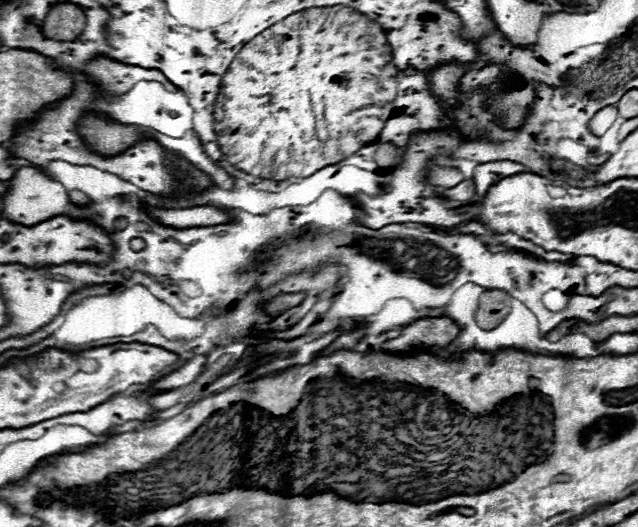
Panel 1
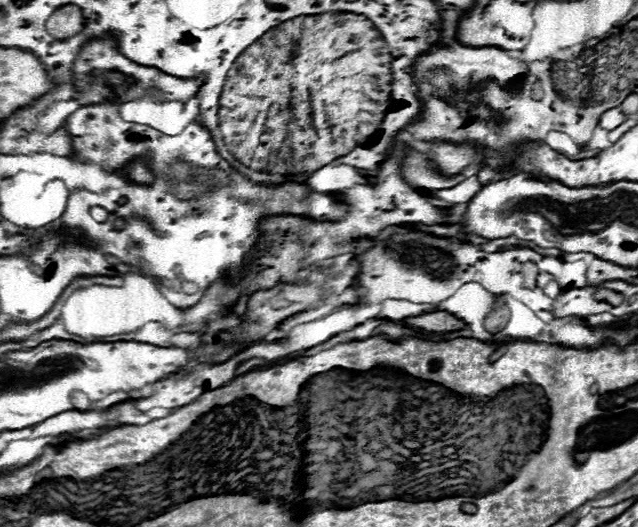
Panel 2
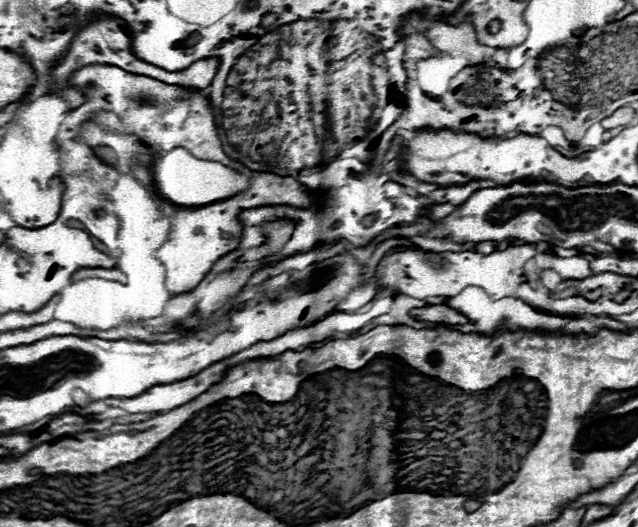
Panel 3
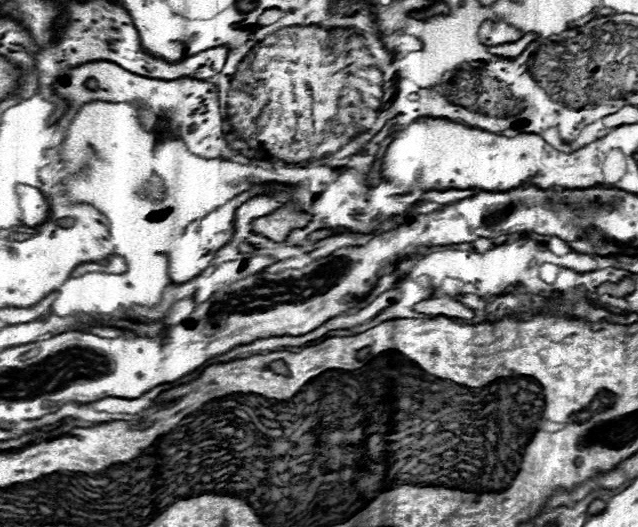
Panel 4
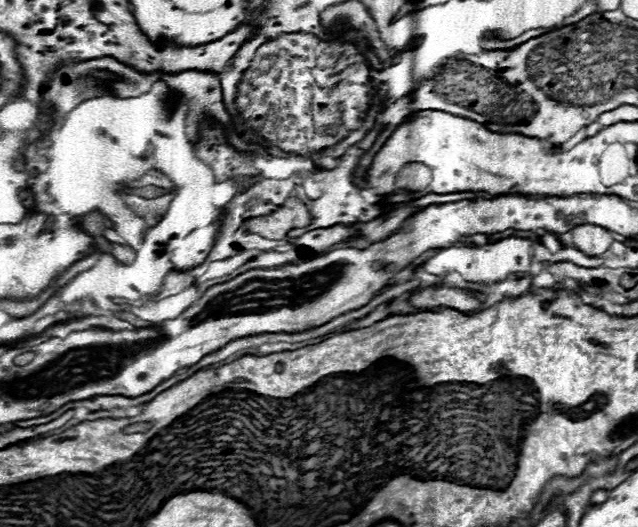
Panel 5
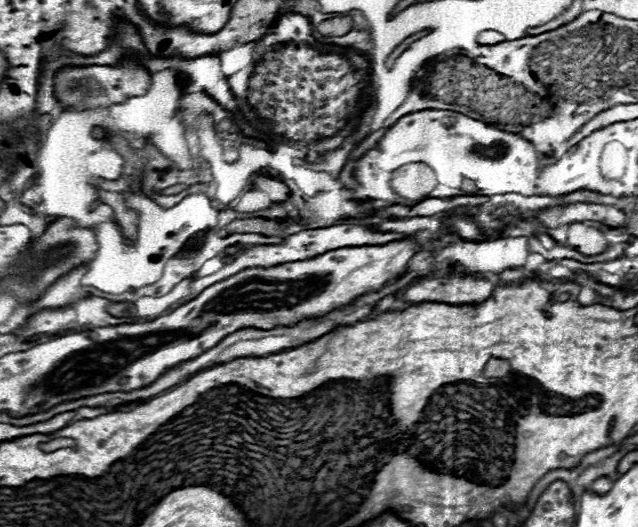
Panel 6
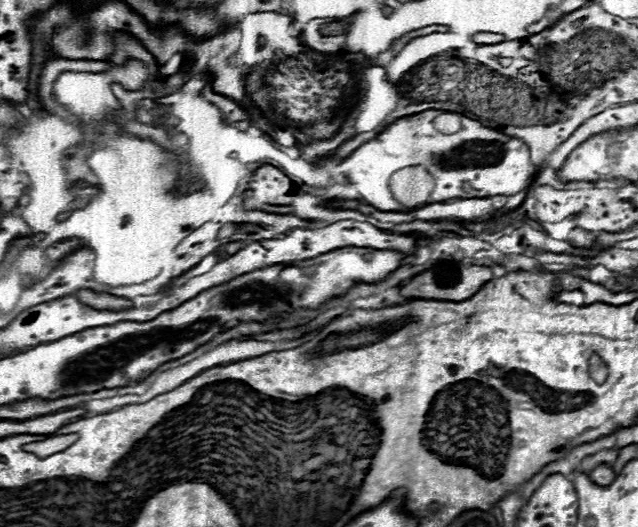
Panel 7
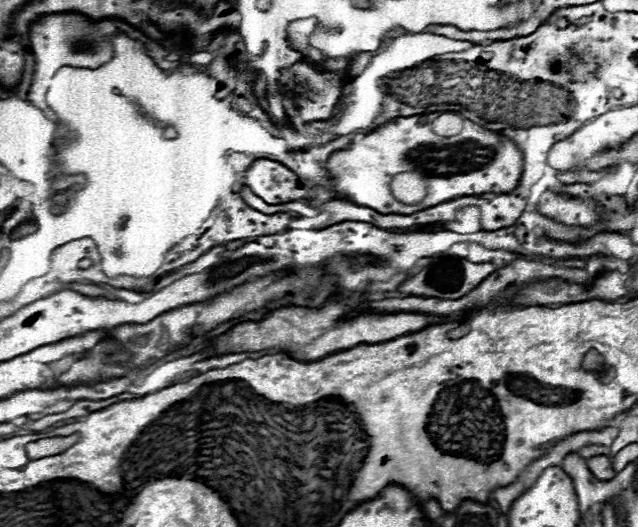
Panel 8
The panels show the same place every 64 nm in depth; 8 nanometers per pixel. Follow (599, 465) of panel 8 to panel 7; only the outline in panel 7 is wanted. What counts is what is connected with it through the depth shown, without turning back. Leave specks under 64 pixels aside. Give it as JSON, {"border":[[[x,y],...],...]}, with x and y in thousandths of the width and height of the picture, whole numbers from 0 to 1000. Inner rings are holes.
{"border":[[[937,884],[928,899],[925,899],[925,911],[931,915],[931,918],[937,918],[937,922],[956,922],[959,915],[962,915],[962,896],[959,896],[959,888],[953,888],[953,884]]]}

